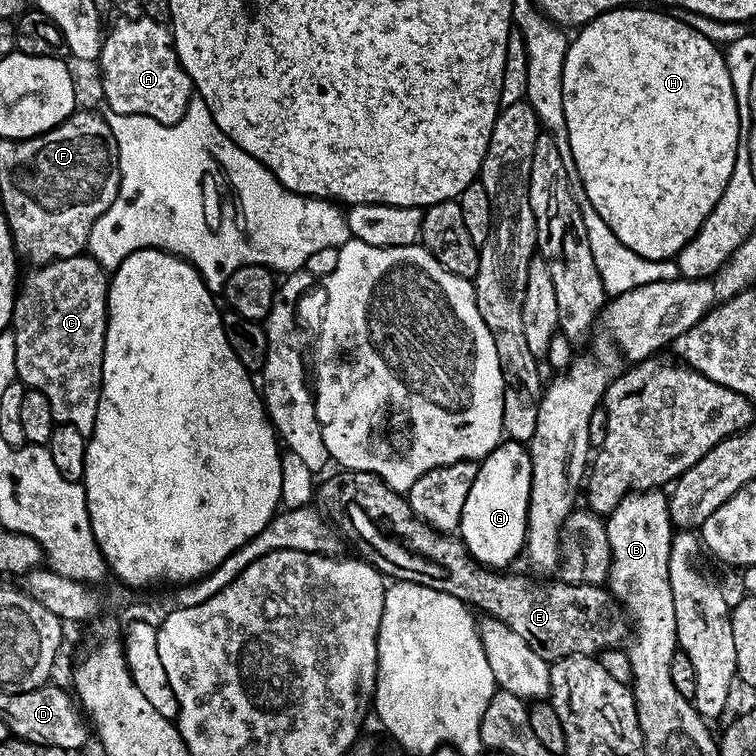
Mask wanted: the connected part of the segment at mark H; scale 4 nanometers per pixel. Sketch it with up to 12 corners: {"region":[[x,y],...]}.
{"region":[[648,8],[583,25],[566,152],[602,222],[670,260],[734,171],[717,43]]}

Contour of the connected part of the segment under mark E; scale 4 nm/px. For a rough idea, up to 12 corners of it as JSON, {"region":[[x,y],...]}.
{"region":[[369,472],[314,493],[331,527],[393,581],[501,620],[538,658],[619,648],[598,584],[489,570]]}

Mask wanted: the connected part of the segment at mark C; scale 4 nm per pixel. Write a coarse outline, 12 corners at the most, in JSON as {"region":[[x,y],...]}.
{"region":[[81,254],[21,279],[21,384],[89,437],[109,273]]}

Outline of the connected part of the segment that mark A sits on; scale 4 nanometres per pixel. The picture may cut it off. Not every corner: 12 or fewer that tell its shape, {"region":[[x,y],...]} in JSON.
{"region":[[116,18],[98,67],[108,112],[173,124],[194,98],[171,27]]}

